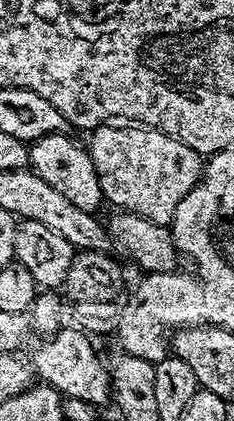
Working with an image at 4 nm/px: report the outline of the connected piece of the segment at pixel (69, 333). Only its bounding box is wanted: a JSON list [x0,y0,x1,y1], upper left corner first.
[31,326,111,404]

